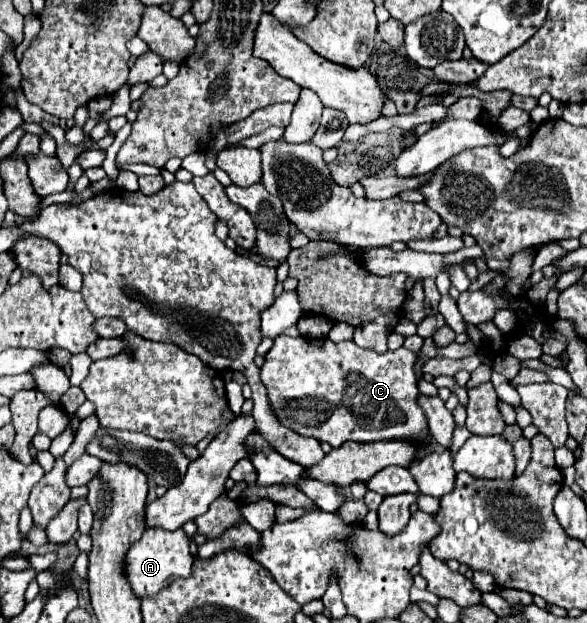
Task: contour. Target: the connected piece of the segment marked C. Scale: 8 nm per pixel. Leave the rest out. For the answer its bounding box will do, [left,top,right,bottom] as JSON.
[260,337,432,459]

